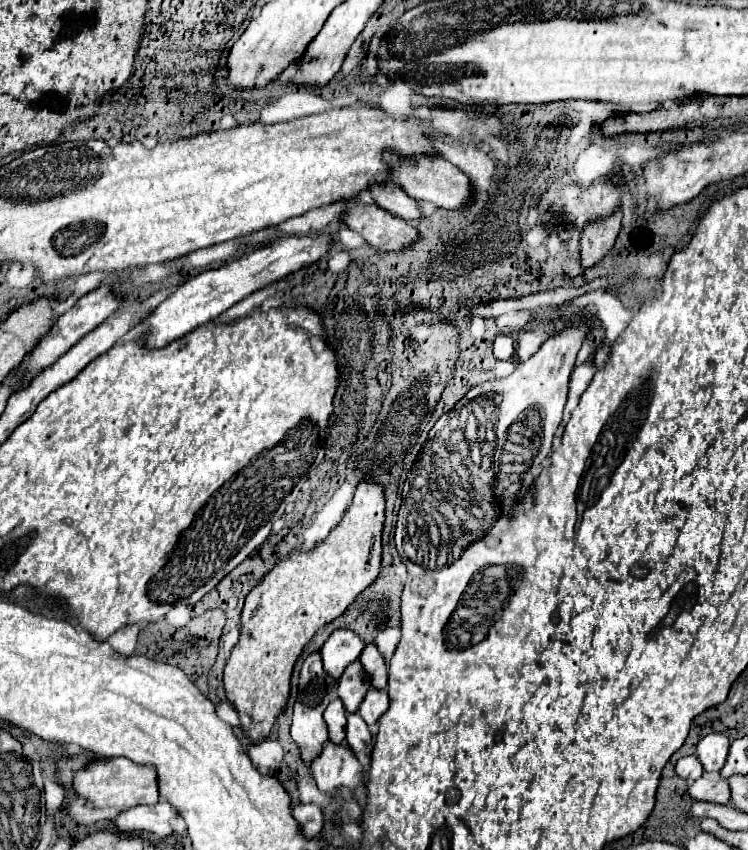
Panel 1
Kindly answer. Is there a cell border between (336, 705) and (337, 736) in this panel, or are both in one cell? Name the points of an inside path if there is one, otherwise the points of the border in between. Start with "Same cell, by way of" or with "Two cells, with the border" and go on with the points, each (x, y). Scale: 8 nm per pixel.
Same cell, by way of (333, 721)

